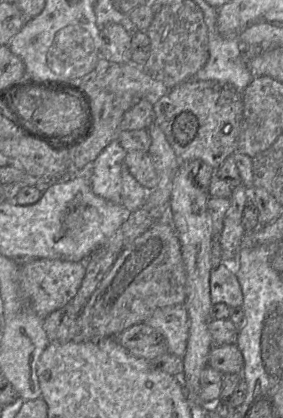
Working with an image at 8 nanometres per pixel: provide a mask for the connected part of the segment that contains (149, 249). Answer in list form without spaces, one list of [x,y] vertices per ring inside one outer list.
[[[169,217],[154,223],[125,246],[99,282],[79,314],[79,334],[74,341],[96,341],[114,337],[146,321],[158,308],[184,304],[186,271],[178,235]]]

